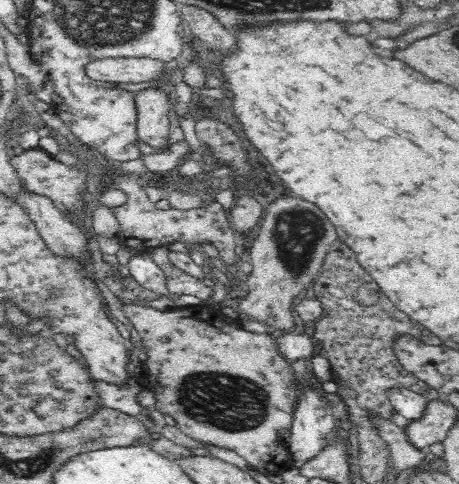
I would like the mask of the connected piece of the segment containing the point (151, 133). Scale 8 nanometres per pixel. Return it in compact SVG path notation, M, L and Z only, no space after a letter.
M144 88L134 92L134 108L136 108L136 134L138 138L152 146L152 148L166 148L170 142L170 110L172 110L172 100L162 88Z

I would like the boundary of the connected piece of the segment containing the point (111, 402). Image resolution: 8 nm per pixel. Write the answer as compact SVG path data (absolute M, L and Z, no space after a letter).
M130 380L126 390L110 386L110 384L100 384L100 382L96 384L96 388L100 388L100 392L104 394L104 408L118 410L130 416L138 416L142 412L142 406L136 404L136 394L140 392L140 386L136 380Z

